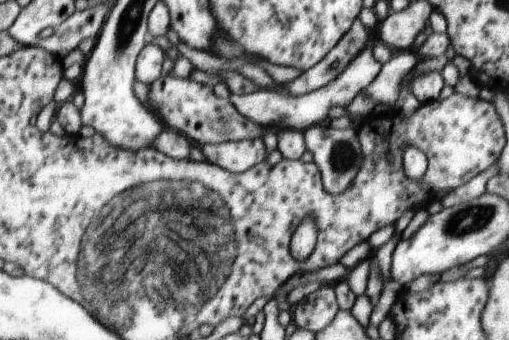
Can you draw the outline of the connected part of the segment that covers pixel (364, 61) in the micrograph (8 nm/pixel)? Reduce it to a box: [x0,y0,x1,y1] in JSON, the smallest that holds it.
[237,35,384,131]

